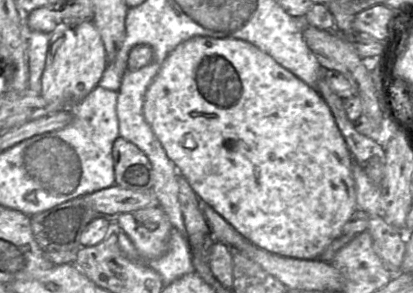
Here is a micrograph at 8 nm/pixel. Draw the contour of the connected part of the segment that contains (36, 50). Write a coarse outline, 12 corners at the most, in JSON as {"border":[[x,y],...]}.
{"border":[[30,32],[28,89],[40,95],[50,34]]}

